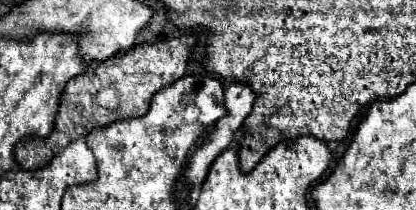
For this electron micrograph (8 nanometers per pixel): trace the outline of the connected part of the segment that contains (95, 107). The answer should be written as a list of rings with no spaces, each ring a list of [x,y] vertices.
[[[184,34],[180,38],[172,40],[160,40],[154,44],[136,44],[134,48],[126,50],[124,54],[118,54],[102,64],[98,68],[88,70],[76,78],[72,78],[62,96],[62,104],[56,116],[54,132],[50,138],[42,140],[26,140],[16,146],[16,158],[18,164],[24,170],[36,170],[48,164],[50,158],[54,158],[58,152],[62,152],[70,142],[86,136],[92,128],[108,126],[114,120],[124,118],[138,118],[148,112],[150,98],[164,86],[176,82],[184,76],[190,52],[196,44],[196,34]]]

